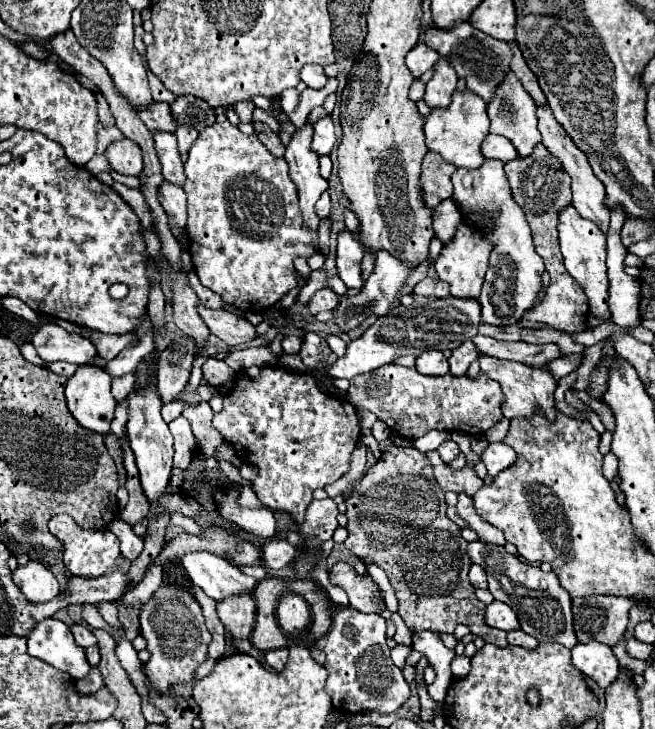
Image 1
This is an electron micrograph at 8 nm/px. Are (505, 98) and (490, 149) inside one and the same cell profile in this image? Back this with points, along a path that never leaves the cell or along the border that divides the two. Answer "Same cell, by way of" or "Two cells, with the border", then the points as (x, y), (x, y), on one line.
Two cells, with the border (489, 133), (504, 135), (504, 137), (511, 139), (512, 143), (514, 144), (514, 147), (516, 147), (516, 149), (518, 150), (519, 156)

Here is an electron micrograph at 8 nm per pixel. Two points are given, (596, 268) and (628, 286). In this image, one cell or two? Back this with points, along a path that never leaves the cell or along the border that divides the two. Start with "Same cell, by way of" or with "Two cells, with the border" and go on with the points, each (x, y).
Two cells, with the border (607, 236), (606, 265), (608, 266), (608, 277), (610, 278), (608, 305), (610, 306), (610, 311), (612, 312), (612, 321)

